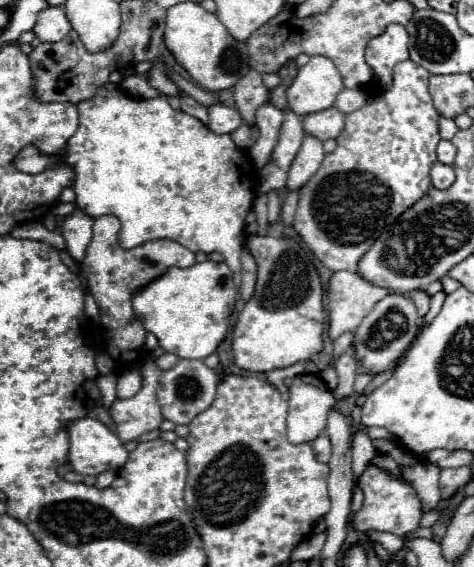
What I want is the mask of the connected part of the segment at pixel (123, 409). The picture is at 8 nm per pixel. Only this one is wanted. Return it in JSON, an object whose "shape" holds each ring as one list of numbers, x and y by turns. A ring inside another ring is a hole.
{"shape":[[149,356,143,362,145,364,141,366,143,374,141,392,127,400,117,398,109,408,109,414,117,428,117,436,123,444,127,444,129,440,137,440,145,432,159,428,159,424,163,422,163,414,155,396,163,372,155,366,155,362]]}

